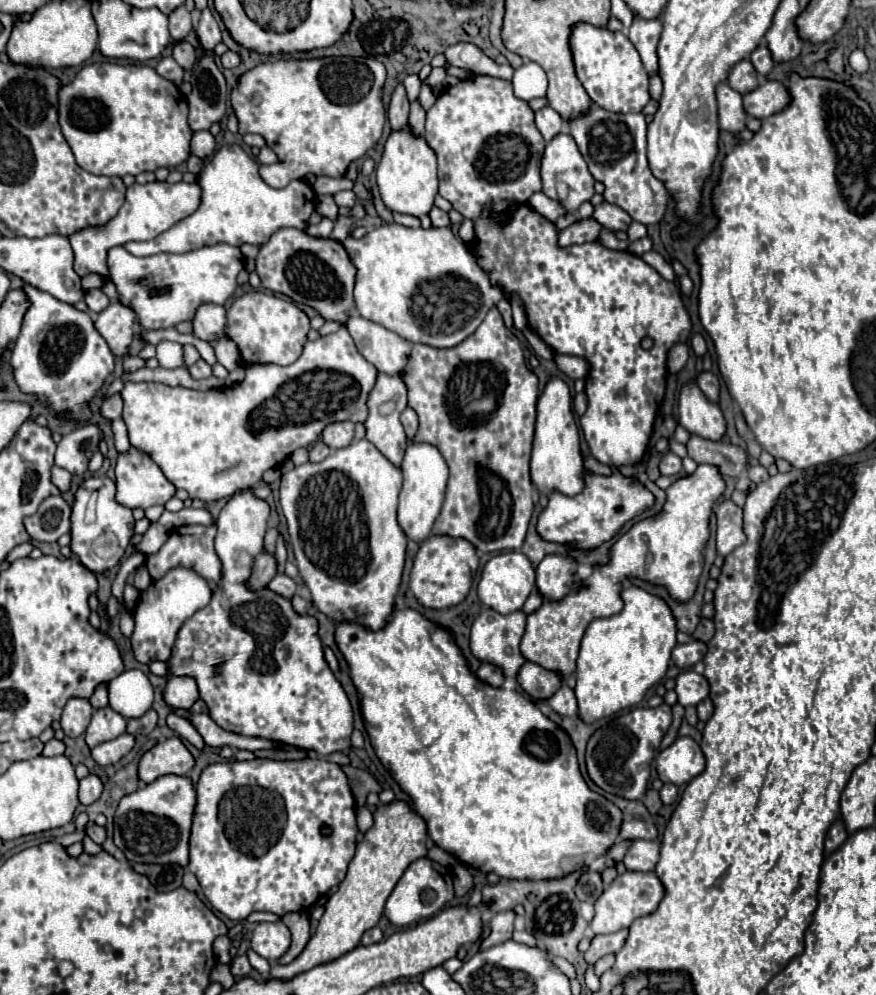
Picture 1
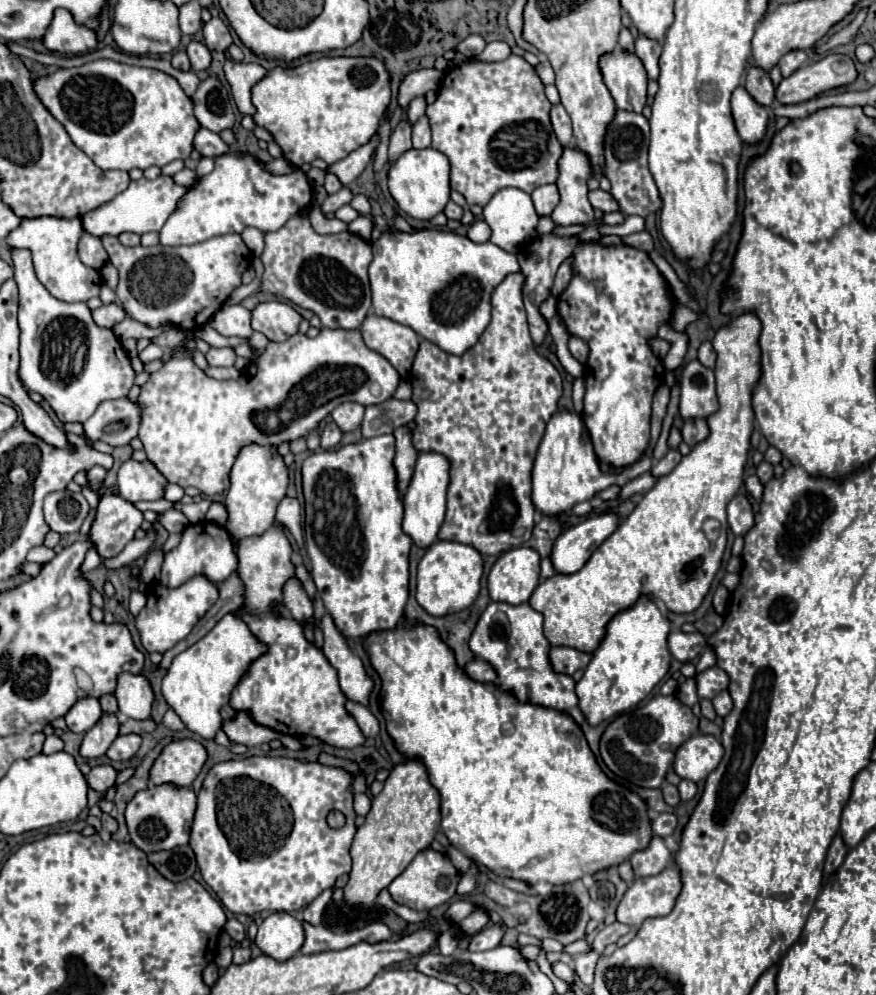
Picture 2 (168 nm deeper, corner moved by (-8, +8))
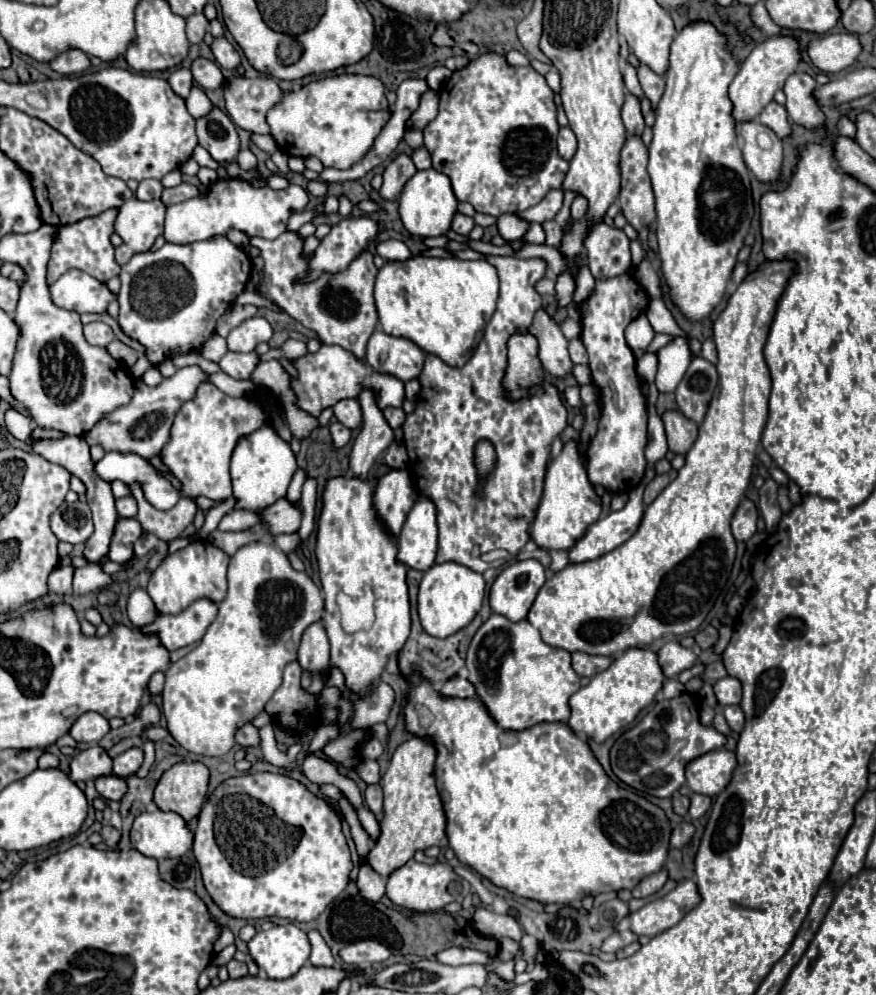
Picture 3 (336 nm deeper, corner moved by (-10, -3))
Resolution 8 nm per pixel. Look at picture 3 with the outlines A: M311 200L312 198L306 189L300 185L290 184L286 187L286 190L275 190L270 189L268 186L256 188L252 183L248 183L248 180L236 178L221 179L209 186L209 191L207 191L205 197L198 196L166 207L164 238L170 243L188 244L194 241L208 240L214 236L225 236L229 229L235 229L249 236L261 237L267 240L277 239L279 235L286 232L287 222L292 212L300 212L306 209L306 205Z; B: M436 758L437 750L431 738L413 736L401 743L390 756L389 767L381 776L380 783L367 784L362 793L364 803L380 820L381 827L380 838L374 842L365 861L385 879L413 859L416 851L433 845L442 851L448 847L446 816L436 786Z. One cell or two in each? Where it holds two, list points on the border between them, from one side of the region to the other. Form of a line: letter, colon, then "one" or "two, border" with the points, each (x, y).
A: one
B: two, border (380, 783), (383, 796), (380, 820)

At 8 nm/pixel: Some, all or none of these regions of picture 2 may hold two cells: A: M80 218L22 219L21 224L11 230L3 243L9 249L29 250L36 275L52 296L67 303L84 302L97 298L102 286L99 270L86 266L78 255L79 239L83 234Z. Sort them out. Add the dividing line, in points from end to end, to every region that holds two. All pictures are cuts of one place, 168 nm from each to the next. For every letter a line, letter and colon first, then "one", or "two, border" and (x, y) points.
A: one

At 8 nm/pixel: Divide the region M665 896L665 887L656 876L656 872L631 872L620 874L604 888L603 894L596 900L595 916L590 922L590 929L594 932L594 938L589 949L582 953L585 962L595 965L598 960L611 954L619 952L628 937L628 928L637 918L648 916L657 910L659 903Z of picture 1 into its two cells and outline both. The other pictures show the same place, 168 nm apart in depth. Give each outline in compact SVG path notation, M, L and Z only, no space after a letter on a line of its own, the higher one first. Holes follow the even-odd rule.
M631 872L620 874L604 888L603 894L596 900L595 916L590 922L590 929L594 935L611 934L619 930L628 929L637 918L648 916L657 910L659 903L665 896L665 887L656 876L656 872Z
M628 929L619 930L605 935L594 935L589 949L582 953L585 962L595 965L598 960L611 954L619 952L621 947L624 946L628 937Z

